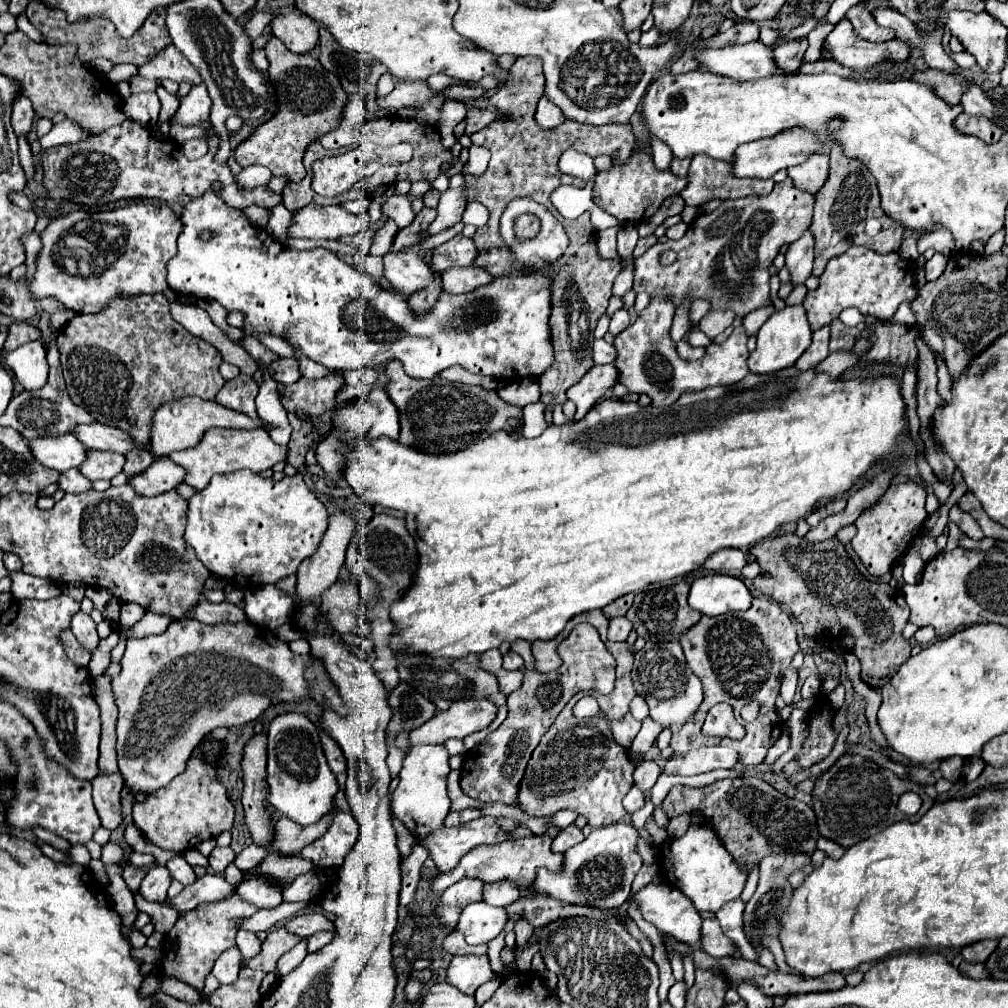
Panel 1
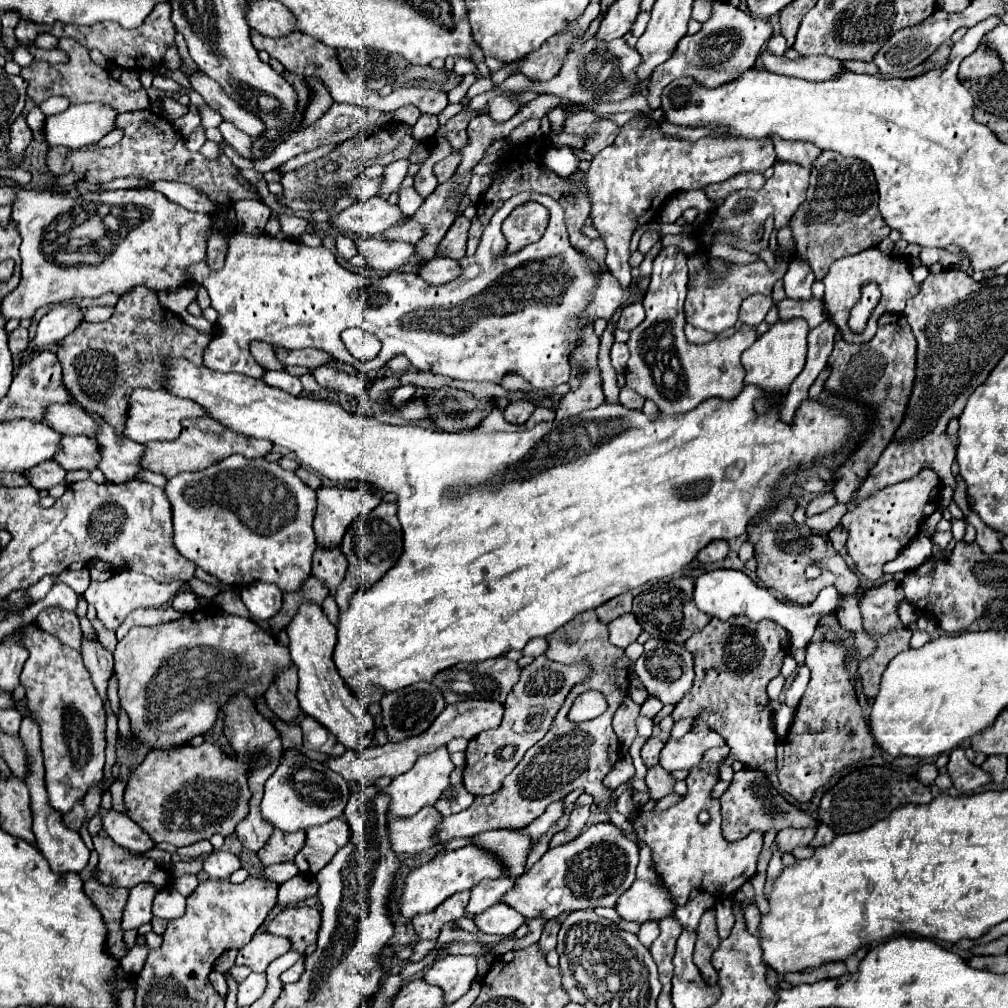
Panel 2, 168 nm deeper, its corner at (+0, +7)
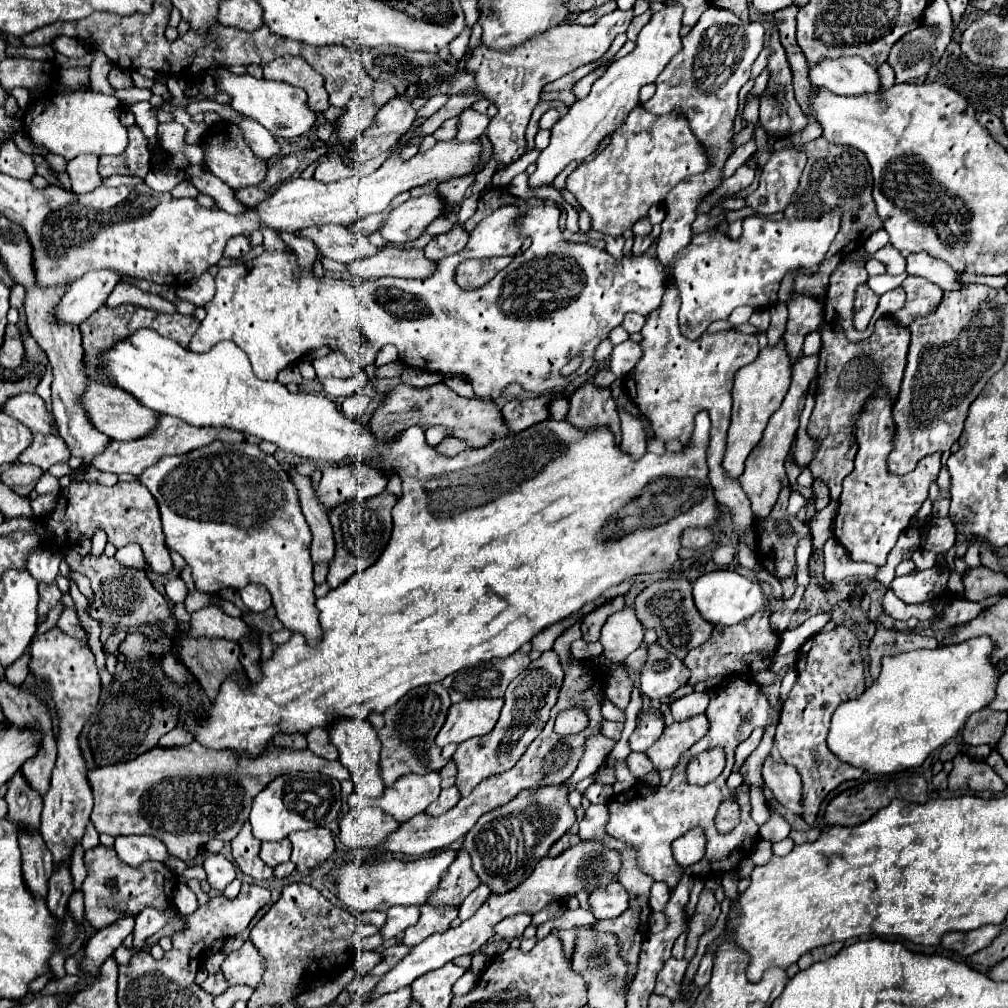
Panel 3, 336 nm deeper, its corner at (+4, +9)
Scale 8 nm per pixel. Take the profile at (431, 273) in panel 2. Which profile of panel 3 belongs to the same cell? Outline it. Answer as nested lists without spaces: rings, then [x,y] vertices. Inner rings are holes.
[[[384,246],[380,254],[372,258],[362,258],[350,264],[350,272],[356,278],[382,278],[382,276],[398,276],[398,278],[428,278],[436,270],[436,262],[428,260],[422,250],[406,250],[398,246]]]

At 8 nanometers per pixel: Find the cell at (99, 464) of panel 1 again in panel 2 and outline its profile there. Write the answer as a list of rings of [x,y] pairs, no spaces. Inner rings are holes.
[[[62,436],[60,452],[56,452],[52,460],[64,470],[92,470],[96,468],[100,454],[96,442],[88,436]]]

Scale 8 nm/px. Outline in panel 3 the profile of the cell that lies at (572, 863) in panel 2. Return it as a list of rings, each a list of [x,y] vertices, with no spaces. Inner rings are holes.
[[[580,840],[578,844],[566,848],[560,856],[556,858],[542,858],[532,874],[514,890],[508,890],[504,894],[492,894],[480,908],[478,912],[464,920],[458,928],[450,928],[446,932],[440,934],[432,934],[428,940],[420,942],[418,946],[412,948],[412,952],[400,960],[398,966],[394,966],[388,974],[384,974],[384,978],[376,984],[374,994],[380,996],[384,992],[392,992],[404,986],[410,986],[418,976],[436,970],[440,966],[444,966],[446,962],[452,962],[454,958],[462,956],[462,954],[472,954],[476,952],[480,946],[484,946],[490,938],[492,938],[492,926],[496,922],[500,922],[506,916],[514,916],[514,914],[530,914],[534,916],[538,910],[546,908],[550,902],[556,900],[564,900],[564,896],[576,896],[580,890],[586,888],[586,894],[592,894],[596,888],[604,888],[612,882],[618,880],[618,872],[622,868],[622,860],[620,860],[620,852],[608,848],[604,842],[600,840]]]

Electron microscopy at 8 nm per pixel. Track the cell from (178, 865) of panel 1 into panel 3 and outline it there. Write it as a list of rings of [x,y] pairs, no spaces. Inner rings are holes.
[[[178,884],[174,890],[174,906],[180,910],[180,914],[190,914],[198,908],[198,900],[194,892],[186,884]]]

